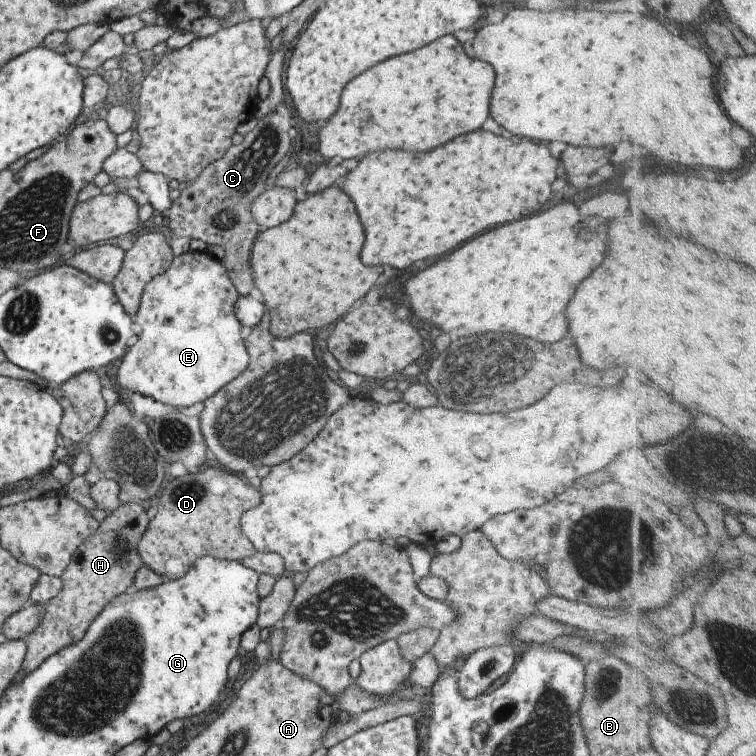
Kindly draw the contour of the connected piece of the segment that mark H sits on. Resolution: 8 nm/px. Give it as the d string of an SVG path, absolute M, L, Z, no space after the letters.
M135 501L121 503L98 522L97 530L78 546L72 560L60 574L60 591L44 604L44 615L26 638L26 653L19 677L37 668L48 656L58 653L70 642L78 641L88 624L113 598L132 589L132 580L142 560L136 551L136 542L147 528L145 510Z

